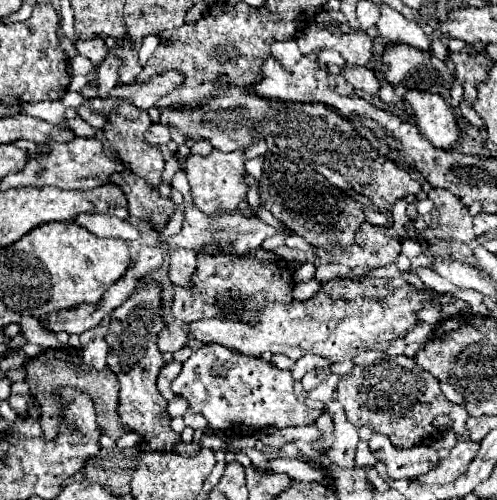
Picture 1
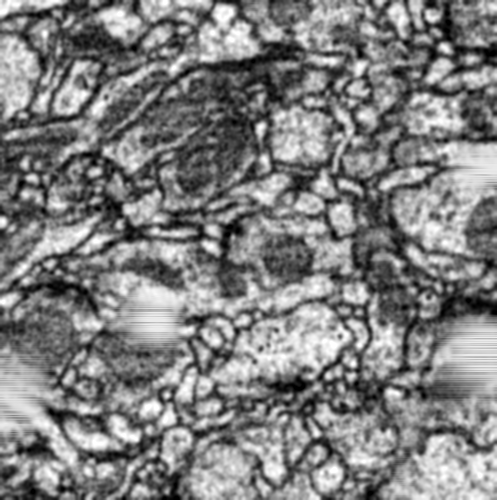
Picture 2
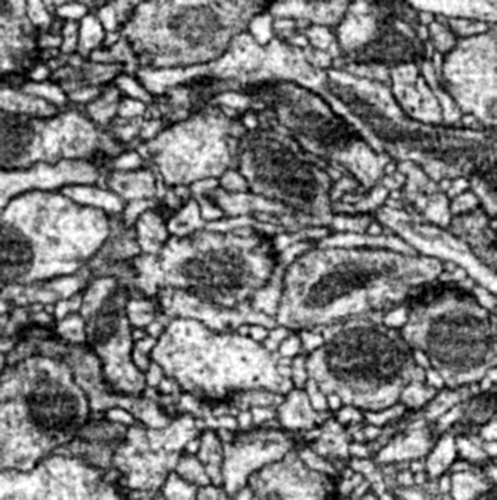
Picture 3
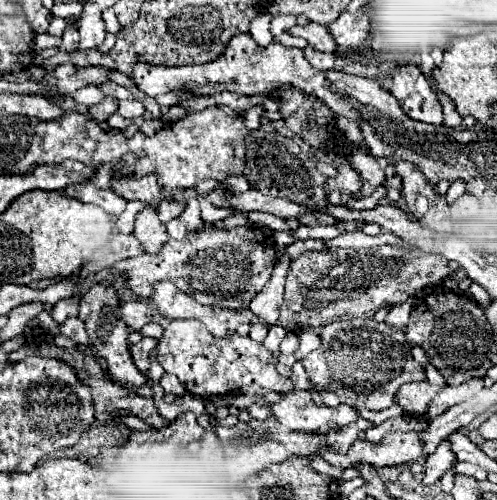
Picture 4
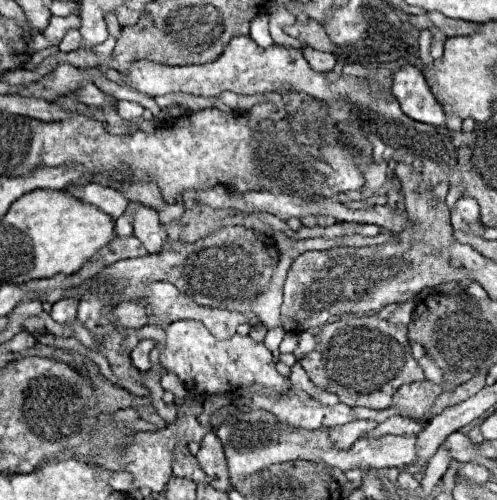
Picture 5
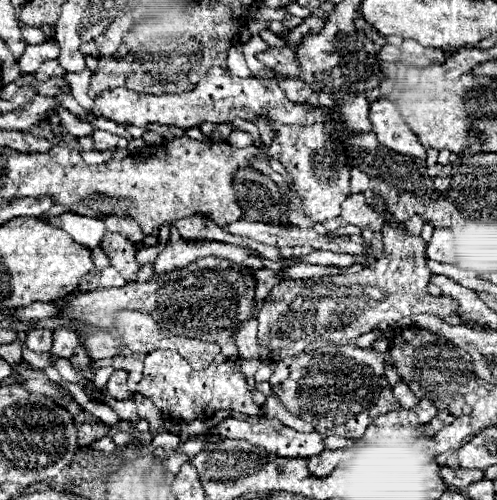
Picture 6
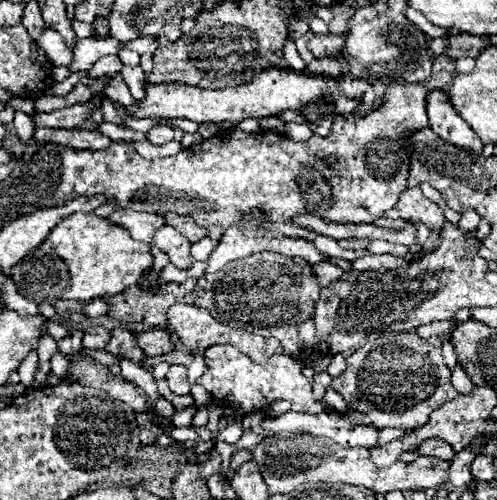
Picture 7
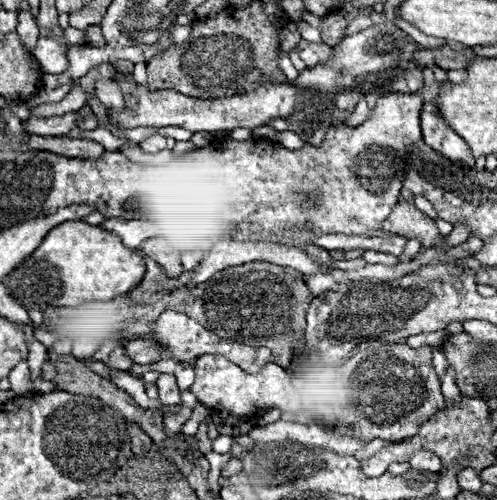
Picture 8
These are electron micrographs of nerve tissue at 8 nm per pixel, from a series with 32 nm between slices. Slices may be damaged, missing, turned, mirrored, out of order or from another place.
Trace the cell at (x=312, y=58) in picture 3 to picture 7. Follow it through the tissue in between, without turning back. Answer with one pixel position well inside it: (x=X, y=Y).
(x=355, y=89)

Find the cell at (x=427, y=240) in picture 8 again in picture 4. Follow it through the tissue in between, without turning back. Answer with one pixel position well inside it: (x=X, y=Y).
(x=372, y=171)

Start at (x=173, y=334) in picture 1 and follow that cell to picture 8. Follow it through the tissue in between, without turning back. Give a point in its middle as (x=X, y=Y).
(x=140, y=350)

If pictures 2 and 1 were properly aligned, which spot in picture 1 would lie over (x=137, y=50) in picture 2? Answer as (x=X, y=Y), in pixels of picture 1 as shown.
(x=375, y=87)

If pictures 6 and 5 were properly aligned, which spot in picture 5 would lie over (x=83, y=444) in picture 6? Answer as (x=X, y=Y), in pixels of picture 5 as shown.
(x=107, y=415)

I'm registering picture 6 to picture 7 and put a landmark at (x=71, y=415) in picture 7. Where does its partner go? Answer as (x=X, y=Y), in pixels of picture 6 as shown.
(x=11, y=419)

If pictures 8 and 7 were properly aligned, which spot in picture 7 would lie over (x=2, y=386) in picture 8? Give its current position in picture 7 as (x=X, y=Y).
(x=12, y=379)

